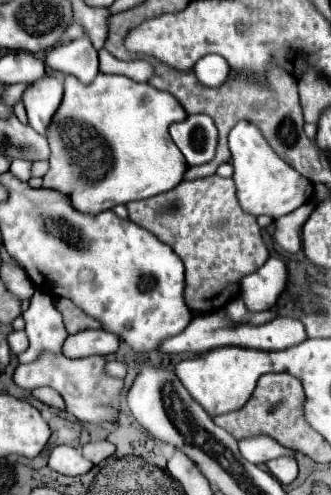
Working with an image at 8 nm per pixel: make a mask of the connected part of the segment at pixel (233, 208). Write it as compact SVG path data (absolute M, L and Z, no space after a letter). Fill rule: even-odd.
M218 175L182 181L162 195L126 205L130 221L148 229L182 259L186 267L186 303L194 313L210 313L238 295L242 275L254 273L268 259L256 217L242 211L232 179Z

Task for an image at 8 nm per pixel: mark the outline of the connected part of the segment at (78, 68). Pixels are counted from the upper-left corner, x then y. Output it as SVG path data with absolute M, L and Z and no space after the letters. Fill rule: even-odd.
M80 37L50 49L46 65L54 71L76 75L82 83L90 83L98 75L98 51L88 37Z

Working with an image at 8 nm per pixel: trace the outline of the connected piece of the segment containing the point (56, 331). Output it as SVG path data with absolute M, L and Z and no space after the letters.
M36 291L32 295L30 307L22 313L26 321L26 333L30 339L28 351L18 355L20 363L36 361L44 351L48 353L62 353L62 345L68 337L60 311L54 307L54 301L48 293Z

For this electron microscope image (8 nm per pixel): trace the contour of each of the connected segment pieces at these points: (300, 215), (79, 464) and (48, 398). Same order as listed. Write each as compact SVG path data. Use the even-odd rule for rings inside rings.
M304 203L302 207L298 207L296 211L280 217L274 225L276 225L276 231L274 231L274 239L276 243L286 249L288 253L298 253L302 249L302 239L300 239L300 231L302 231L302 225L308 221L310 213L314 211L314 203Z
M58 445L52 449L50 453L50 461L48 461L50 469L62 473L62 475L84 475L92 469L94 463L90 463L82 453L80 449L76 447L70 447L70 445Z
M38 387L36 391L32 391L32 395L36 399L40 399L42 403L50 405L50 407L56 407L56 409L64 409L64 399L54 391L54 389L48 389L48 387Z

